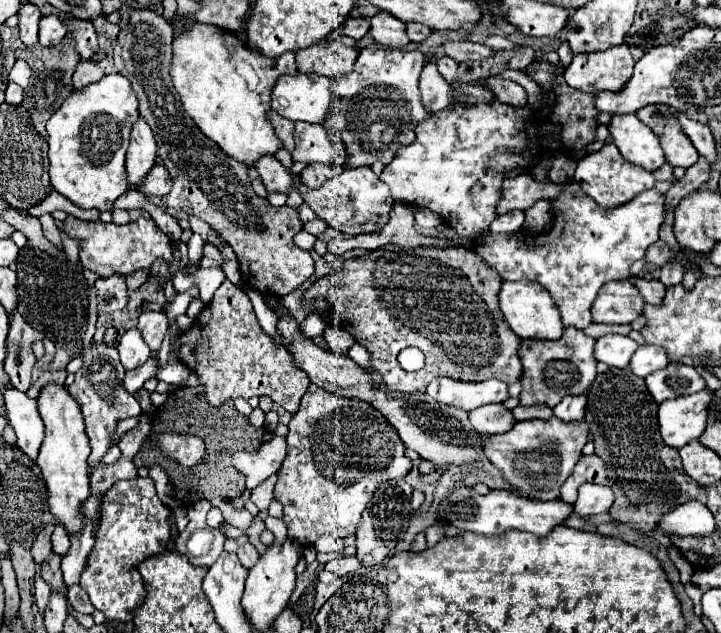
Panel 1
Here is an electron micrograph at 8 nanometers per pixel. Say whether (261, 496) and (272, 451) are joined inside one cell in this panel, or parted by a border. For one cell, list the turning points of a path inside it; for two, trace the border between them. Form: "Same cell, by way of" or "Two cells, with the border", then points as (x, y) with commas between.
Two cells, with the border (251, 490), (254, 490), (260, 483), (262, 483), (262, 481), (268, 479), (271, 475), (278, 474)

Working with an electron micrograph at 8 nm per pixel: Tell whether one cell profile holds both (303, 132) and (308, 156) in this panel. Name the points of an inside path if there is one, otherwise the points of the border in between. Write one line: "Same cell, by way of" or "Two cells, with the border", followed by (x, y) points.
Same cell, by way of (304, 145)

